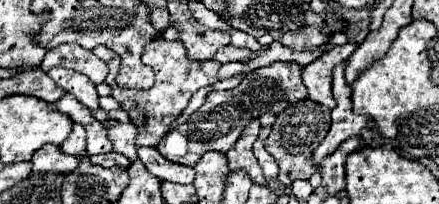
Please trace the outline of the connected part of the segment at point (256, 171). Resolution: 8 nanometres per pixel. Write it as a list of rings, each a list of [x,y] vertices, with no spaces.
[[[251,120],[243,134],[239,136],[239,140],[235,142],[235,146],[225,154],[227,160],[229,160],[229,168],[231,170],[247,170],[249,178],[255,182],[255,184],[265,184],[265,176],[261,172],[261,166],[257,162],[257,158],[253,156],[253,142],[257,140],[259,136],[259,120]]]

